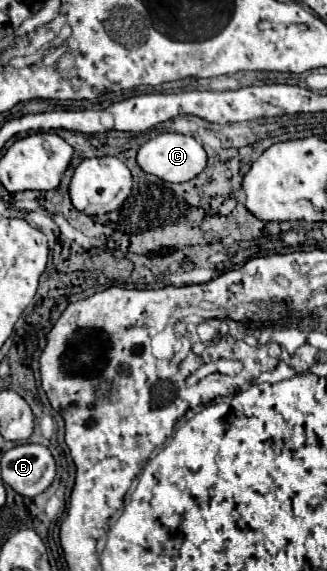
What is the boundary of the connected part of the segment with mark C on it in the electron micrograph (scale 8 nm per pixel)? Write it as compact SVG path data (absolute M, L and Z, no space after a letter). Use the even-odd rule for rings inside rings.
M160 133L160 135L152 137L150 141L146 141L144 145L140 145L136 163L140 165L140 169L144 173L150 173L162 181L184 183L184 181L194 179L198 173L202 173L202 169L206 167L206 151L204 151L202 143L198 139L194 139L192 135Z

